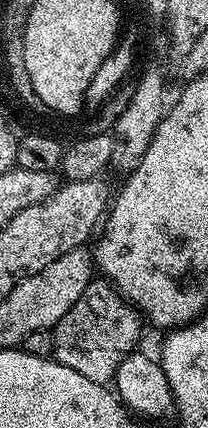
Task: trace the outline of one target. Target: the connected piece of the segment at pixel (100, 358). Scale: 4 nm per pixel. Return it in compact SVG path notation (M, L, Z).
M94 280L89 283L83 296L71 304L67 316L63 316L63 320L59 320L59 324L53 327L52 357L59 364L67 364L67 368L87 376L87 380L112 383L116 379L119 364L123 364L128 354L138 349L141 326L143 318L137 307L120 294L112 282Z

